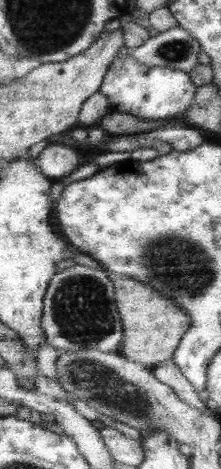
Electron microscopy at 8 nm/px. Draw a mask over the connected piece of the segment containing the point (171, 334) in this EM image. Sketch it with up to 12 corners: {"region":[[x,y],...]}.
{"region":[[126,274],[115,284],[123,358],[174,361],[191,329],[177,302]]}

